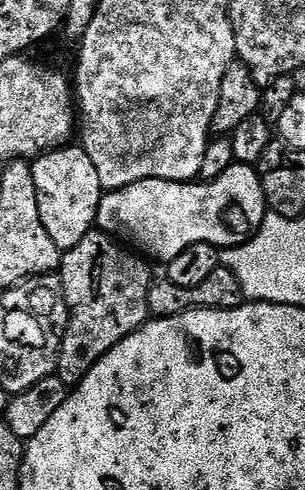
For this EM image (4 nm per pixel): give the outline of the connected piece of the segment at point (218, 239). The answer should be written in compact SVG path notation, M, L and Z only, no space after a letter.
M235 164L210 182L201 180L169 182L159 178L149 178L119 190L103 193L96 226L103 234L117 236L119 239L127 238L127 240L122 240L129 243L135 251L141 252L147 259L155 258L159 264L165 264L176 260L176 256L180 256L180 252L184 252L188 244L199 242L200 244L212 244L219 248L243 246L260 229L267 213L268 207L262 187L262 178L257 169L253 166Z

